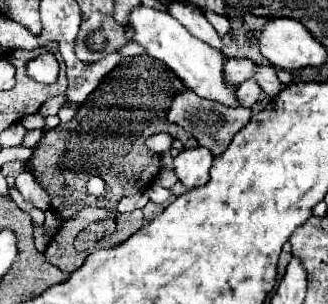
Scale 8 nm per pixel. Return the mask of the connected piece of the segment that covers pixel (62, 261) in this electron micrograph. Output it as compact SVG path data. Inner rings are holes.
M83 208L83 210L79 210L73 218L69 218L67 222L61 224L61 230L55 232L55 236L51 238L47 250L43 252L45 260L49 264L57 266L59 270L67 272L67 274L75 272L87 256L87 252L77 252L75 250L75 246L73 246L75 236L85 226L89 226L97 220L103 220L105 216L107 216L107 210L101 210L101 208Z

